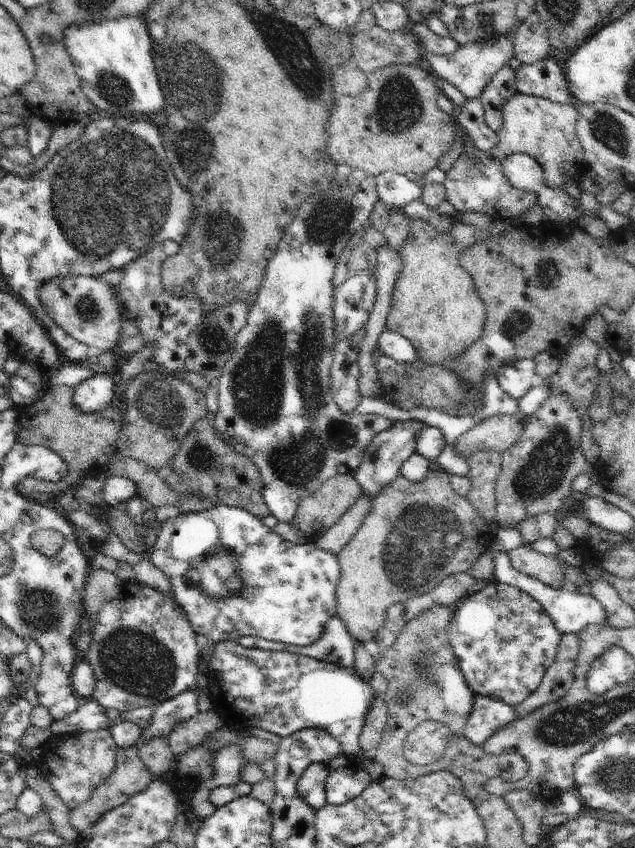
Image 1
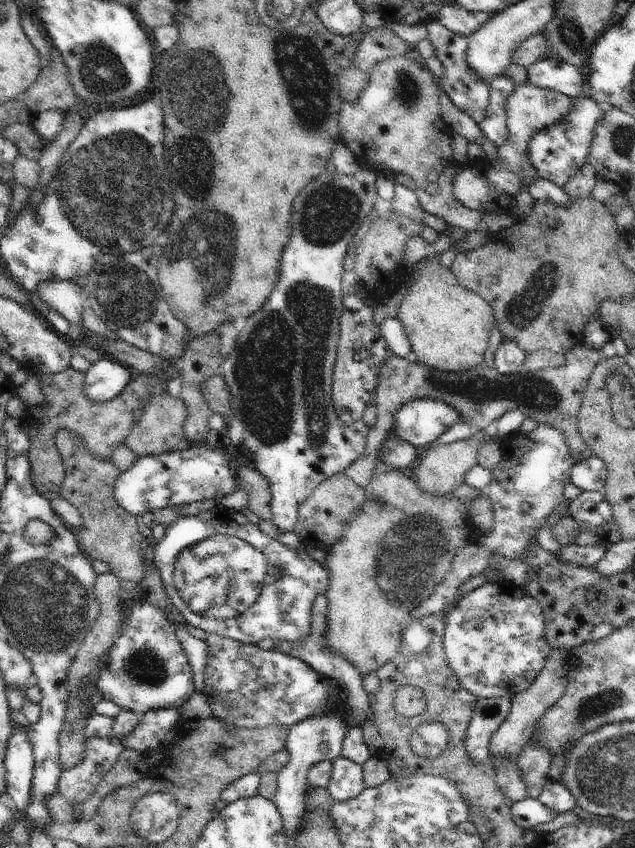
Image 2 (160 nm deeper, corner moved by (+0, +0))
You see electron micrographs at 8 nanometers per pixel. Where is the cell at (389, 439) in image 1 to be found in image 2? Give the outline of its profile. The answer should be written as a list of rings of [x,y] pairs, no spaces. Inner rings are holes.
[[[422,397],[400,407],[388,437],[425,449],[460,421],[463,422],[461,412],[452,405]]]

